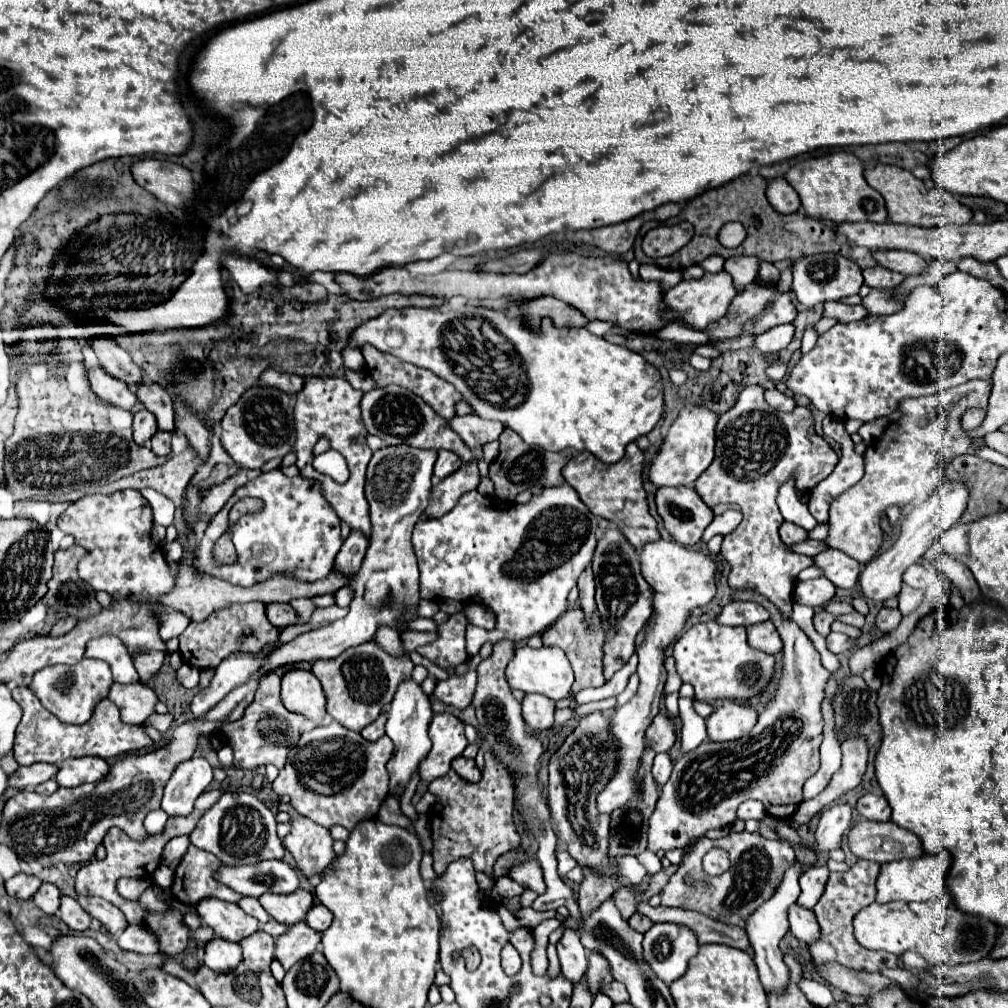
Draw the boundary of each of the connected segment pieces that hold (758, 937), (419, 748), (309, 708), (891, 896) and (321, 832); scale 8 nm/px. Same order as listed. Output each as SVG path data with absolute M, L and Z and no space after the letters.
M793 863L787 873L783 875L783 881L779 883L775 895L765 901L757 911L755 915L751 915L747 919L747 935L749 935L749 941L751 941L751 947L755 951L755 965L759 969L759 979L761 979L761 985L765 987L767 993L777 993L777 995L785 995L785 989L787 989L787 983L789 983L789 967L783 963L783 953L779 949L779 941L781 937L787 933L789 929L789 923L787 923L787 907L791 903L797 901L801 889L799 889L799 879L801 875L801 865L799 863Z
M405 681L399 685L393 701L391 701L391 709L389 709L389 719L387 719L387 735L391 737L395 749L391 759L387 761L387 773L389 773L389 793L395 795L395 799L401 801L403 791L407 787L407 783L417 775L421 761L429 755L431 751L431 741L427 737L427 727L429 721L433 717L431 711L431 703L429 697L421 691L421 685L417 685L415 681Z
M289 669L281 677L281 699L289 711L321 721L325 715L325 695L319 679L307 669Z
M947 851L881 865L881 871L877 877L877 899L875 901L877 903L889 903L889 901L911 903L911 901L937 899L945 891L945 877L947 877L949 867L951 867L951 855Z
M305 817L291 819L291 825L291 833L283 839L283 845L295 857L295 865L305 877L321 873L337 859L329 829L315 825L311 819Z

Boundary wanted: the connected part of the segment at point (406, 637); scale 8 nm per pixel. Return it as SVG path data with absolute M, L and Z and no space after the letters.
M407 631L407 633L401 635L403 645L405 645L405 651L415 651L417 647L431 643L431 641L435 641L437 637L439 637L439 635L437 635L435 631L433 631L433 633L429 633L429 631Z

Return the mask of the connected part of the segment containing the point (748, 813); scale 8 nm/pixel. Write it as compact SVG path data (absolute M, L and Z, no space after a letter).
M751 799L751 801L743 801L737 809L737 817L747 821L747 819L763 819L765 817L765 807L763 803Z

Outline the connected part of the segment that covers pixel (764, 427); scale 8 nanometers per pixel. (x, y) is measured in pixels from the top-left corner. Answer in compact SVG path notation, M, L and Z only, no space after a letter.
M761 385L745 387L733 409L719 417L715 461L695 481L695 491L709 507L733 503L739 505L743 513L739 527L731 531L721 545L721 553L731 565L731 589L755 589L785 615L791 615L791 595L797 575L815 561L813 557L793 553L779 539L783 517L777 507L777 493L789 477L795 477L799 491L811 491L831 475L837 461L839 457L829 443L815 433L811 411L795 407L793 413L777 413L765 403Z

